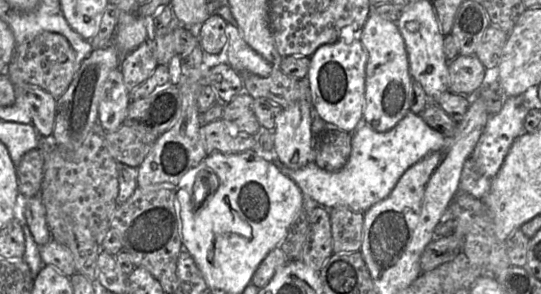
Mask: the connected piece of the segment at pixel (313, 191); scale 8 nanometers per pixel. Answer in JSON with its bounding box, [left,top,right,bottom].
[274,111,445,213]

